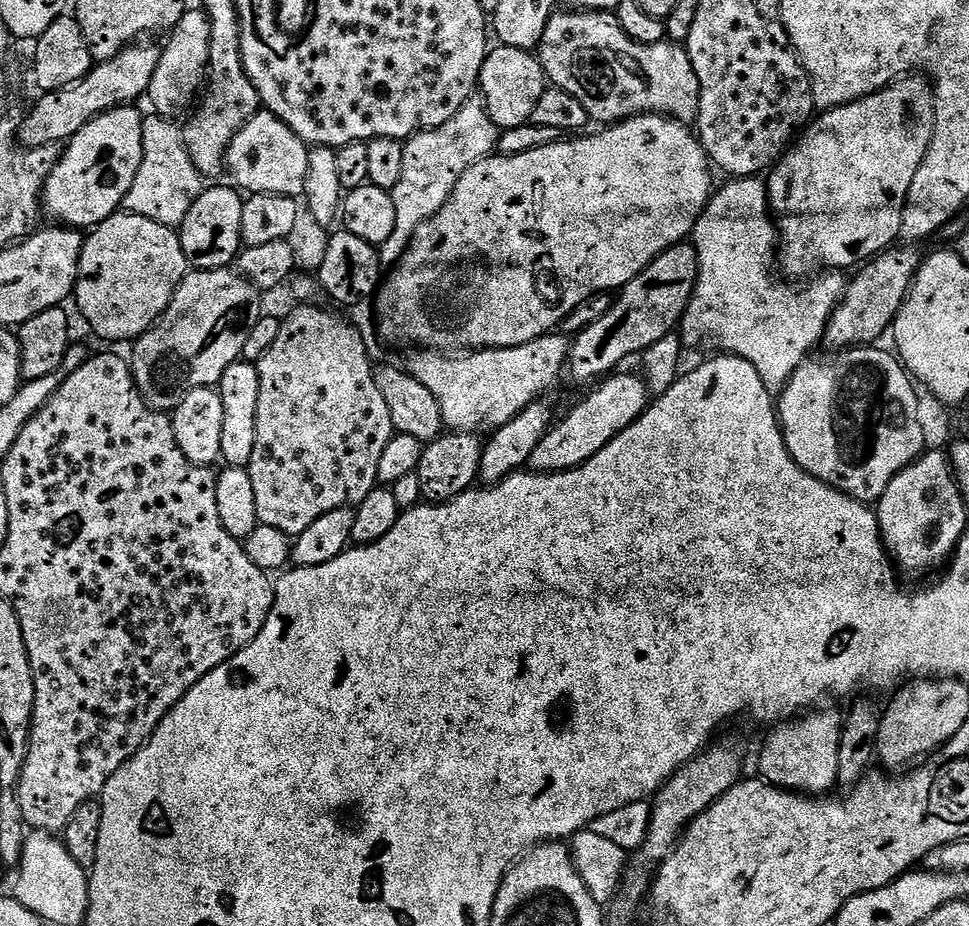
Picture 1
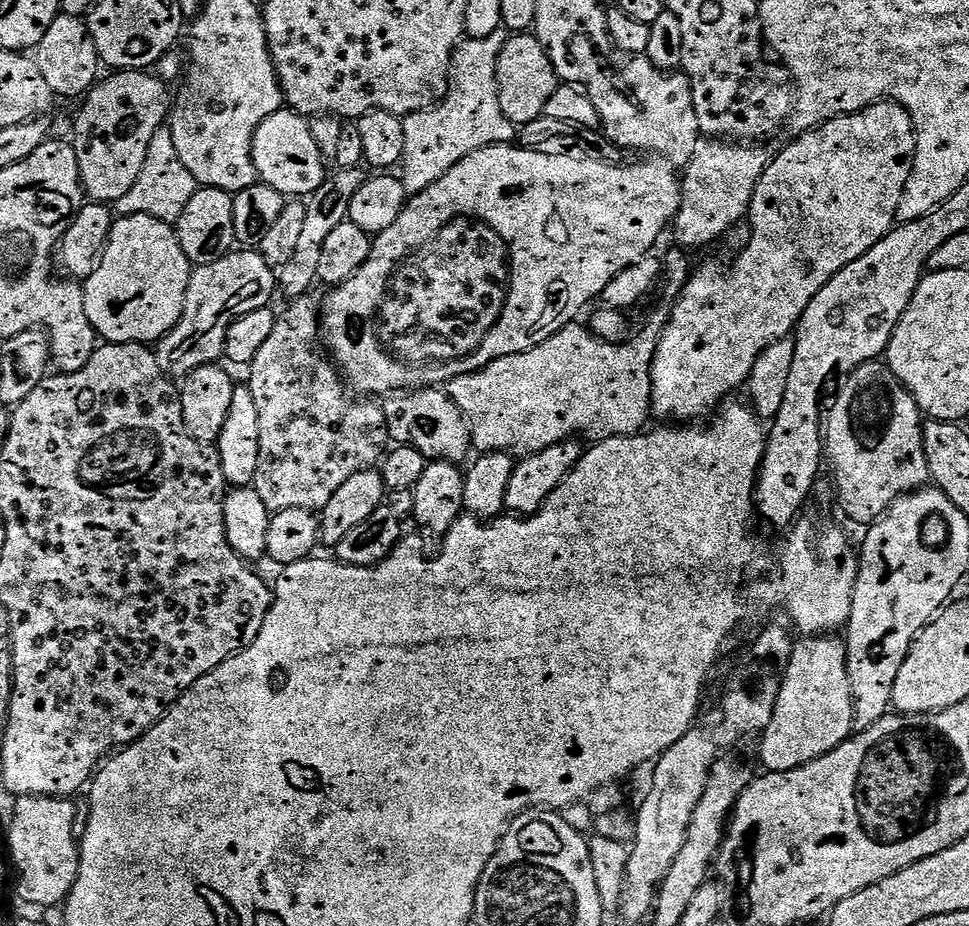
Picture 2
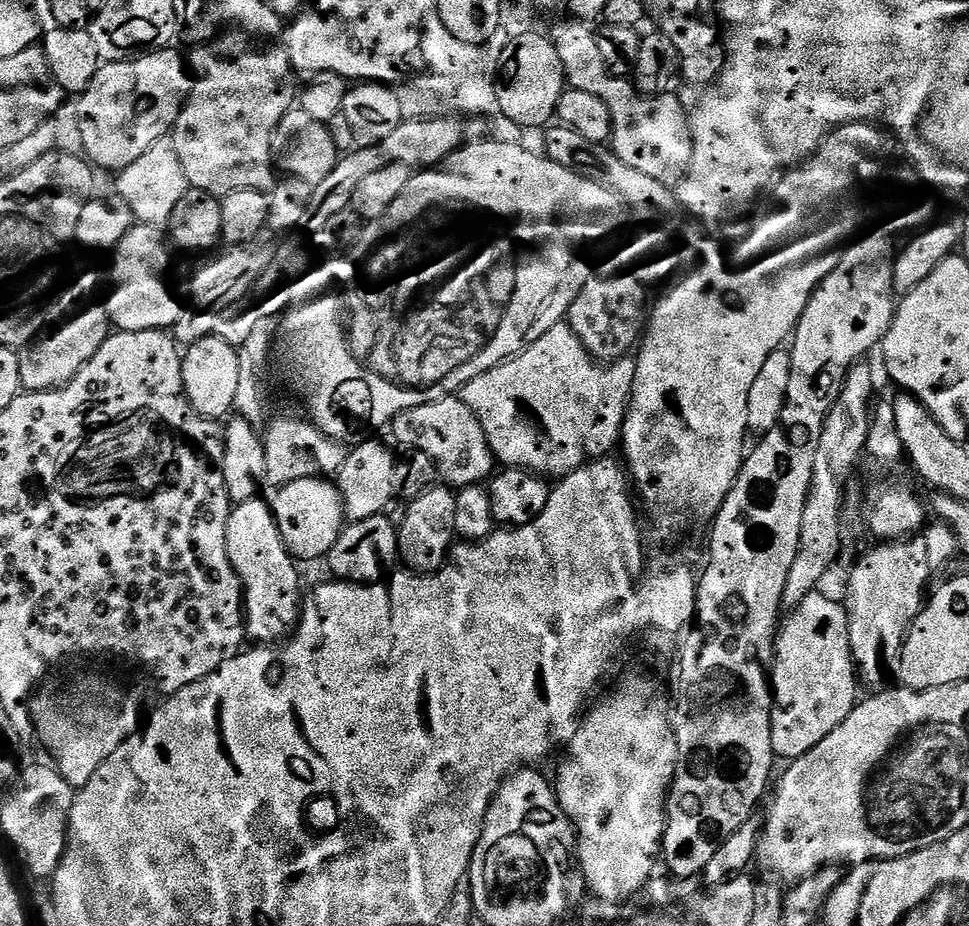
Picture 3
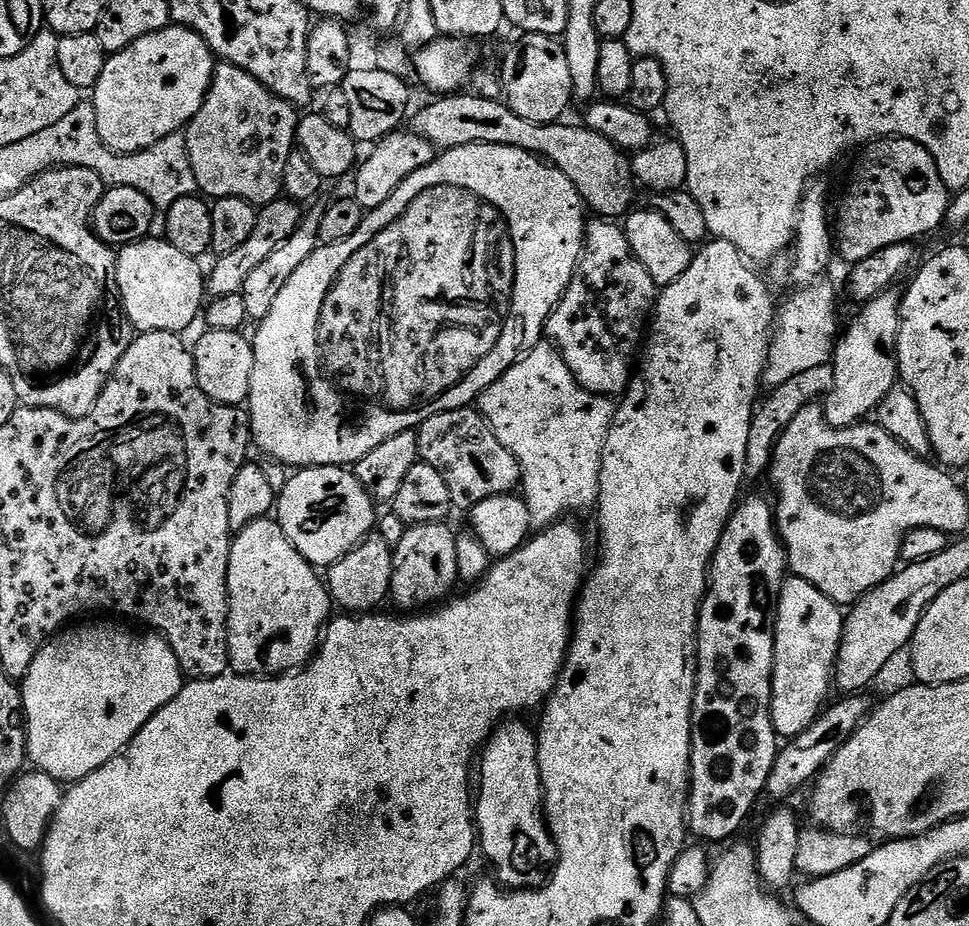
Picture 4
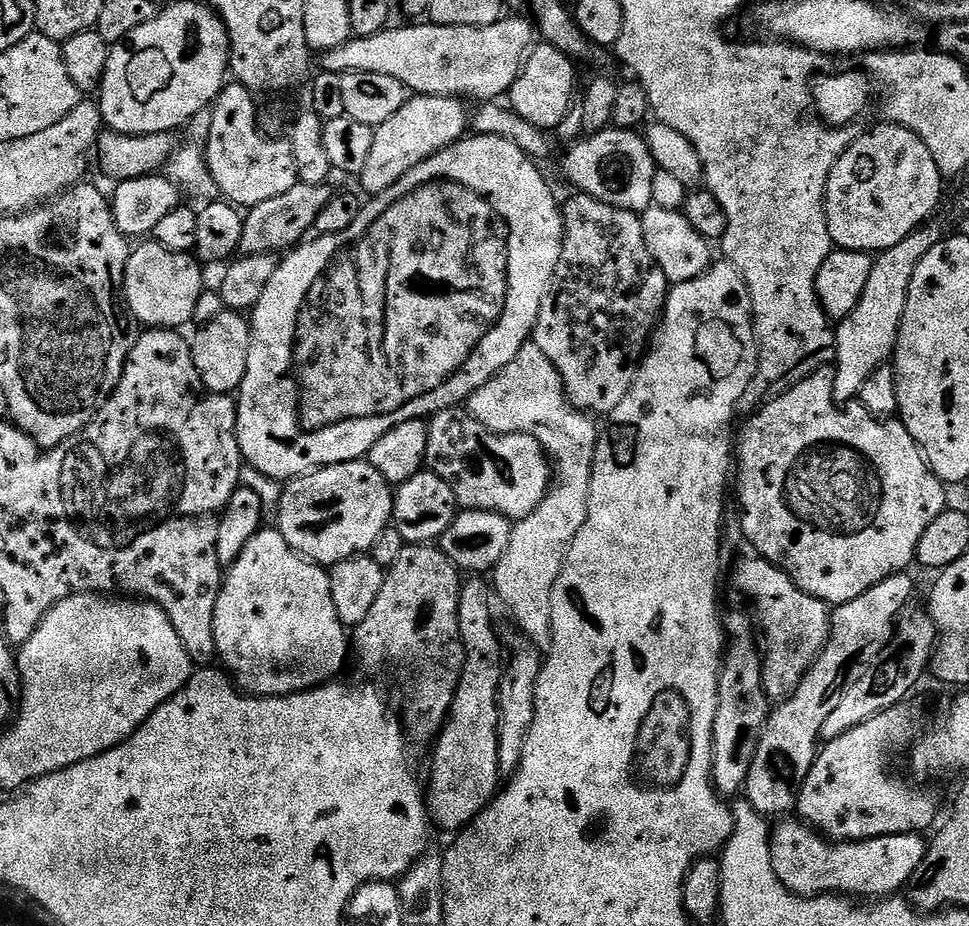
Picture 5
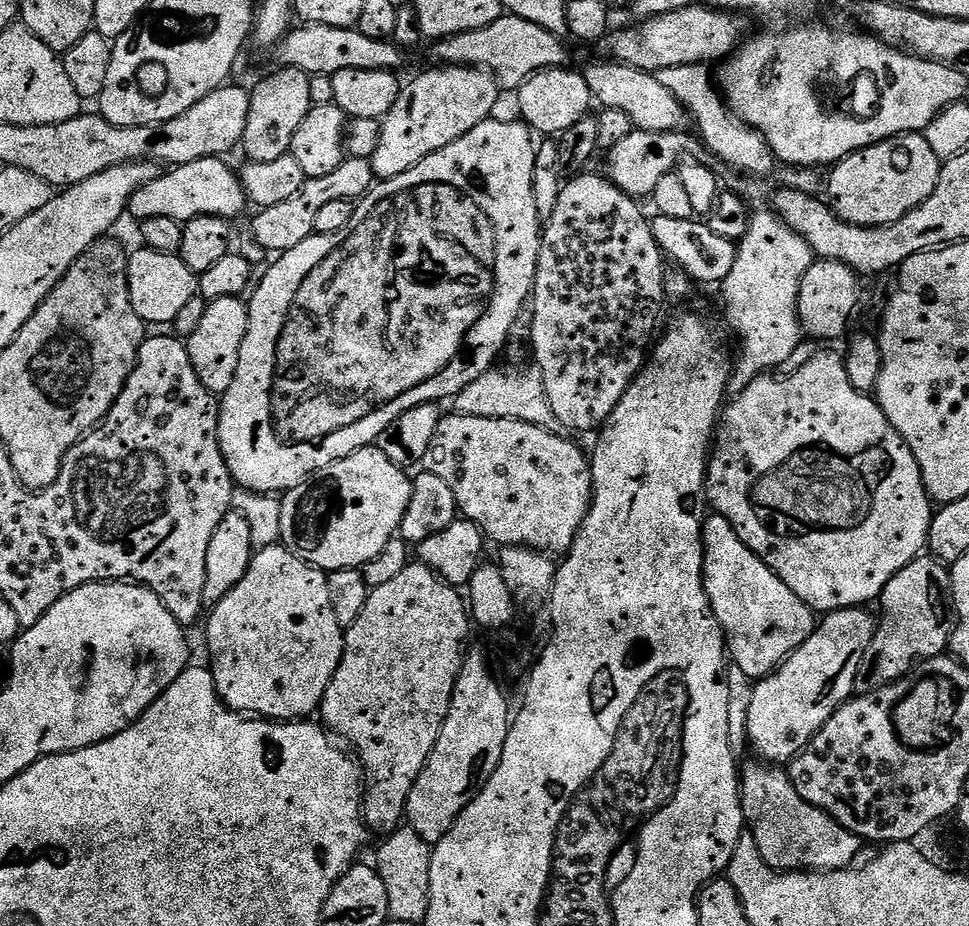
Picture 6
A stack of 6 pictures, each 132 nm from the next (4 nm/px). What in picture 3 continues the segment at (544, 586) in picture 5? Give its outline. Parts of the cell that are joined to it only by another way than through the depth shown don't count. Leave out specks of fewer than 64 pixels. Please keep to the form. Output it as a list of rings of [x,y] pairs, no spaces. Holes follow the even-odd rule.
[[[567,322],[554,326],[554,330],[550,330],[542,338],[538,338],[538,342],[534,342],[518,356],[512,357],[511,360],[504,361],[503,364],[496,368],[491,368],[486,374],[482,374],[478,378],[474,378],[467,384],[465,388],[461,388],[458,396],[463,400],[464,405],[473,412],[478,418],[478,422],[482,426],[482,430],[488,436],[488,444],[492,447],[493,457],[497,461],[501,460],[501,465],[509,468],[523,468],[525,472],[534,472],[545,478],[565,478],[572,473],[584,468],[589,461],[596,462],[601,458],[607,457],[612,447],[619,445],[622,440],[624,431],[624,417],[628,414],[628,406],[632,398],[634,390],[634,380],[636,378],[636,361],[632,358],[625,358],[609,363],[605,366],[603,363],[593,360],[592,355],[586,350],[586,346],[582,346],[582,342],[574,330]]]

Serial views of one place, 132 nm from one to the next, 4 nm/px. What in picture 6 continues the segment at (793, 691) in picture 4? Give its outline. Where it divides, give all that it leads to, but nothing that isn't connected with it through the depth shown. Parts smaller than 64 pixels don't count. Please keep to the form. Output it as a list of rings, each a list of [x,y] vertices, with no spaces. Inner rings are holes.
[[[715,514],[707,517],[704,526],[704,593],[712,607],[712,617],[724,629],[731,663],[735,667],[737,664],[741,674],[749,676],[749,681],[755,682],[769,676],[812,633],[812,609],[806,606],[806,602],[802,602],[802,598],[798,598],[798,594],[790,590],[790,586],[786,586],[786,582],[782,582],[782,578],[778,578],[778,574],[774,574],[774,570],[766,566],[766,562],[762,562],[762,558],[758,558],[748,549],[746,542],[738,538],[734,526],[730,526],[726,518]]]

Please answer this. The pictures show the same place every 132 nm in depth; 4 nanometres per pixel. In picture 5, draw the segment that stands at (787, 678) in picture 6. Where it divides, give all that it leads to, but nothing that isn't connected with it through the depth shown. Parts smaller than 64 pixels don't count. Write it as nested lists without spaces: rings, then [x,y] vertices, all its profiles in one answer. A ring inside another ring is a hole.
[[[897,574],[878,582],[878,586],[870,586],[866,594],[858,594],[858,598],[839,605],[831,613],[828,641],[820,655],[813,660],[791,696],[769,711],[768,720],[760,731],[754,762],[742,789],[758,815],[784,818],[795,809],[800,787],[816,761],[820,731],[826,717],[834,711],[834,706],[838,706],[838,698],[842,698],[846,689],[863,676],[864,669],[888,645],[901,619],[900,611],[911,600],[911,578],[908,574]]]

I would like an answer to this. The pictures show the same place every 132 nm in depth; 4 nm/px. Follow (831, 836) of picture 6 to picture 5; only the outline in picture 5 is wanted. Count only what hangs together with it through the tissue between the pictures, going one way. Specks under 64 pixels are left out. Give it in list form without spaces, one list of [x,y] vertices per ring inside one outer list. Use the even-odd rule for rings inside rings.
[[[784,818],[771,829],[772,865],[778,882],[796,896],[839,894],[849,898],[892,898],[918,870],[926,851],[920,834],[894,834],[873,840],[833,842],[796,818]]]

